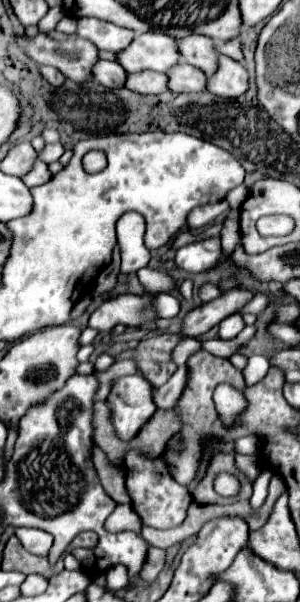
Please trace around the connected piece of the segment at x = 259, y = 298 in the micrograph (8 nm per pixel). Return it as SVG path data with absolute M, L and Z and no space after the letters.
M256 294L242 310L238 310L238 314L258 314L260 310L264 310L266 308L266 304L268 304L268 300L266 300L266 296L262 296L262 294Z

